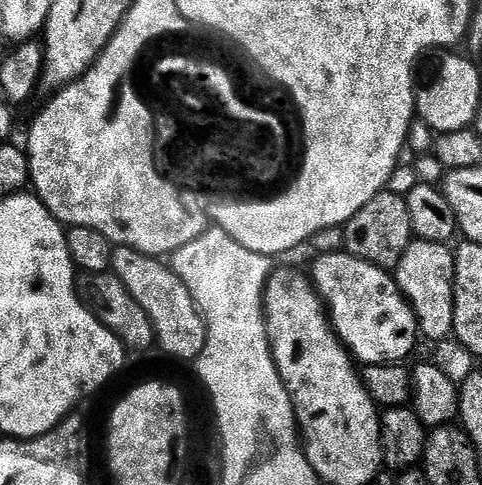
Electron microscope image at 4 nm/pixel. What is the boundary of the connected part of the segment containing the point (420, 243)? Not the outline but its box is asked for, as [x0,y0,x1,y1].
[396,239,454,340]

